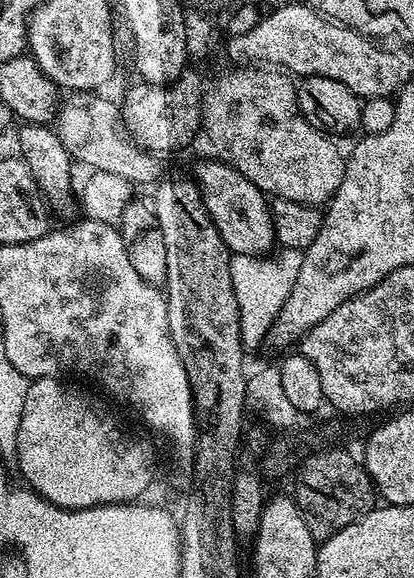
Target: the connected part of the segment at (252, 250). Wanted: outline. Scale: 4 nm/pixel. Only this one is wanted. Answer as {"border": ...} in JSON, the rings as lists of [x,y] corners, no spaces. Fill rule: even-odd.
{"border":[[[200,161],[196,165],[195,184],[200,191],[206,211],[218,227],[218,235],[226,243],[229,254],[263,257],[273,252],[276,235],[272,226],[272,211],[269,198],[246,175],[242,175],[226,161]]]}

